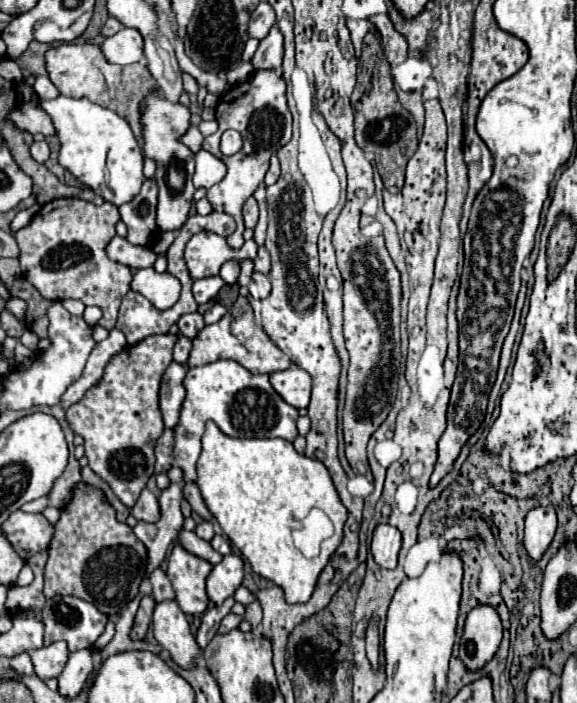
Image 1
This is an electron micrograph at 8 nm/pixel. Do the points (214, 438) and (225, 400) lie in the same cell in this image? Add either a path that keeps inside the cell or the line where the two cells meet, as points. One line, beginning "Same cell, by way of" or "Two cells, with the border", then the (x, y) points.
Two cells, with the border (196, 483), (196, 465), (202, 450), (201, 438), (203, 437), (206, 423), (209, 420), (215, 422), (227, 436), (232, 436), (233, 438), (271, 438)

